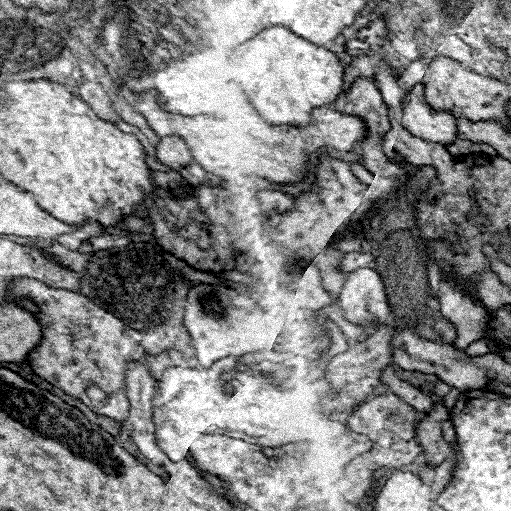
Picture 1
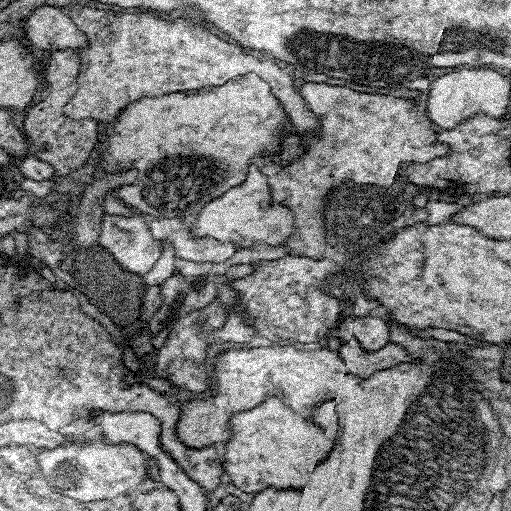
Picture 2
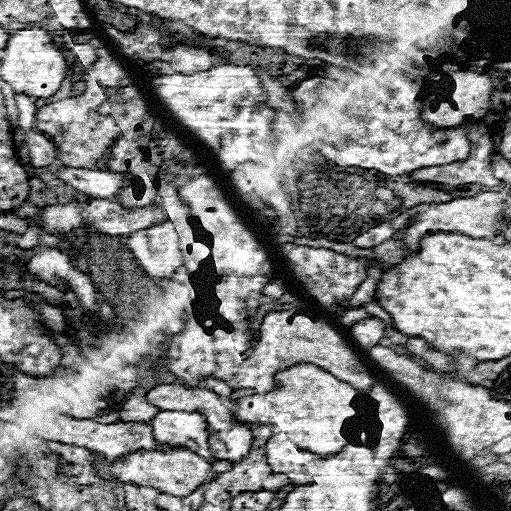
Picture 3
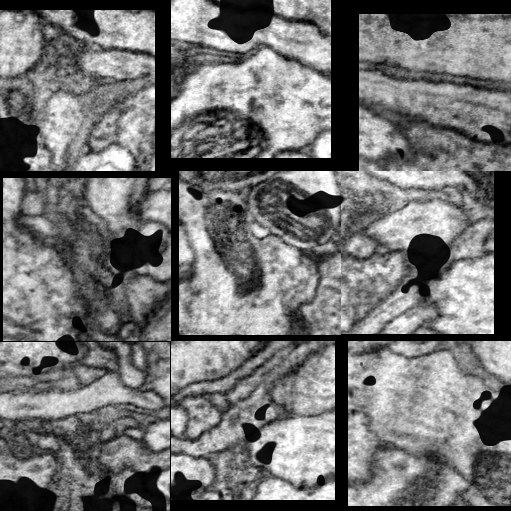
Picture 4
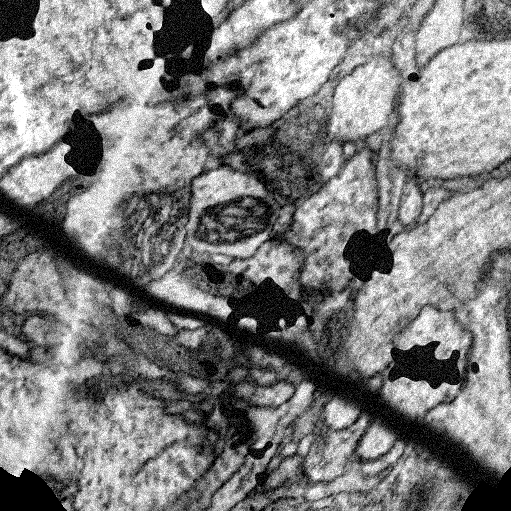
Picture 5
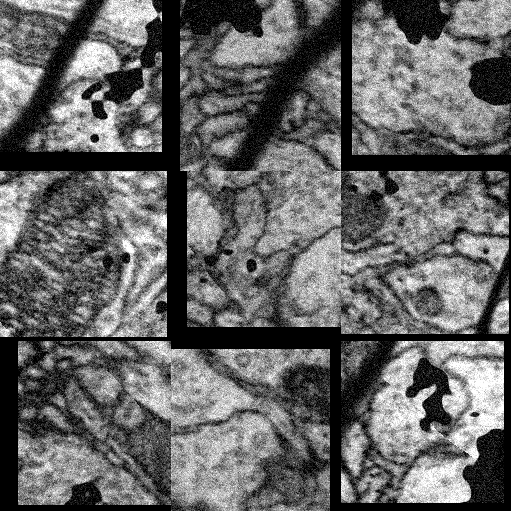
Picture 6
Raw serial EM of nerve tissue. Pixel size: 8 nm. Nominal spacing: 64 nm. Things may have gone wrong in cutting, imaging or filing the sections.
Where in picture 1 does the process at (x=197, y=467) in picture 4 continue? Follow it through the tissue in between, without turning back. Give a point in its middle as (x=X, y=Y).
(x=464, y=92)

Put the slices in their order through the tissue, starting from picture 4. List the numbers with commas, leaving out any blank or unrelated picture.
4, 5, 3, 1, 2, 6

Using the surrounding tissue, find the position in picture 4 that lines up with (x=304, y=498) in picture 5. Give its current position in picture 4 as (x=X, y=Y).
(x=77, y=463)

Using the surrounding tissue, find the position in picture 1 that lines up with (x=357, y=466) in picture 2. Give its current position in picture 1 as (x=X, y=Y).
(x=237, y=18)

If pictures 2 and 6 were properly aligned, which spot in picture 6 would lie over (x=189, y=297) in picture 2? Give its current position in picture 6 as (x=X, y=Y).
(x=221, y=121)

